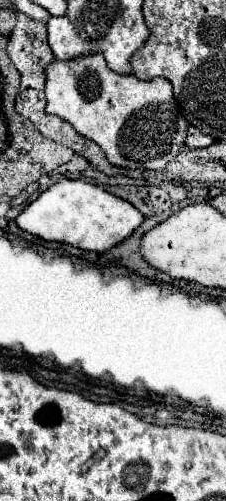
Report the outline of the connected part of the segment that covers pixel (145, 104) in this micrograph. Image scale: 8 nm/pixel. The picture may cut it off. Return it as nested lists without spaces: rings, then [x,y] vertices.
[[[97,52],[71,60],[53,58],[43,72],[47,76],[47,114],[67,120],[81,136],[97,142],[111,164],[159,170],[183,148],[189,124],[179,116],[167,78],[145,82],[131,74],[119,74]]]

